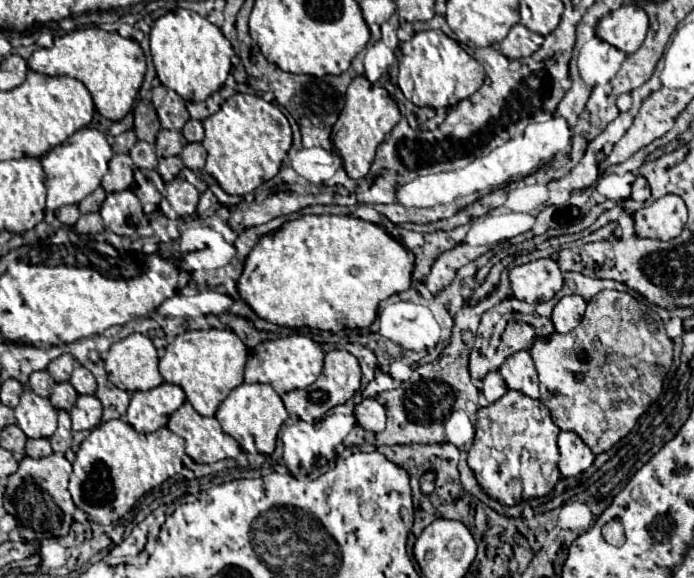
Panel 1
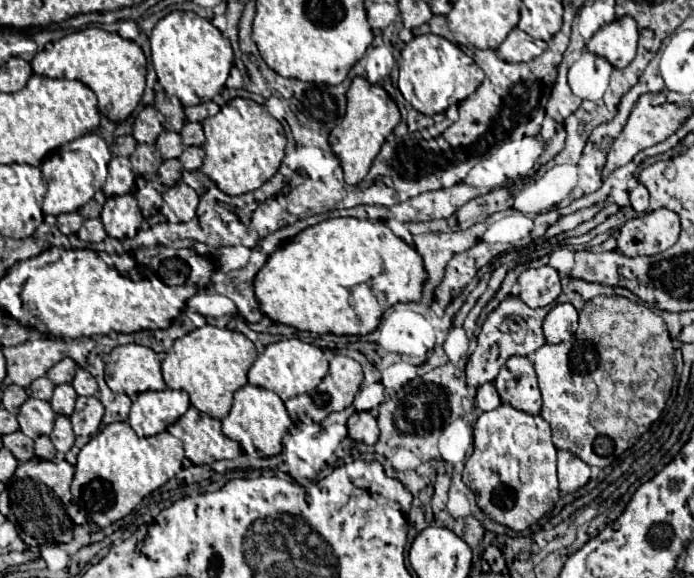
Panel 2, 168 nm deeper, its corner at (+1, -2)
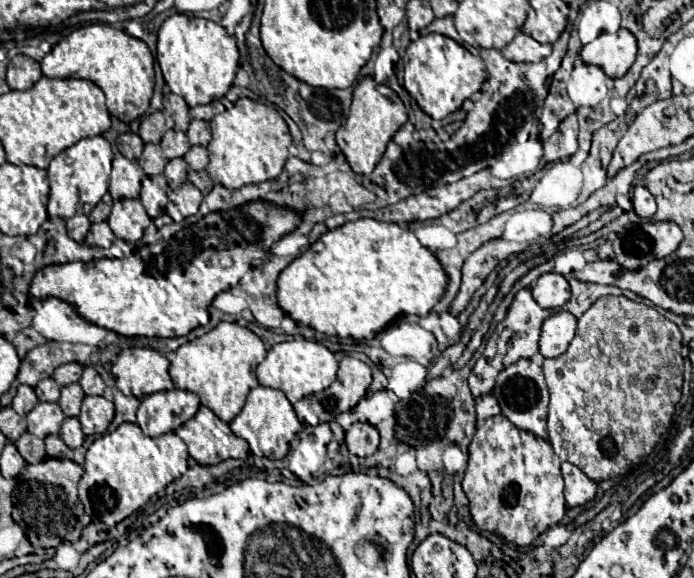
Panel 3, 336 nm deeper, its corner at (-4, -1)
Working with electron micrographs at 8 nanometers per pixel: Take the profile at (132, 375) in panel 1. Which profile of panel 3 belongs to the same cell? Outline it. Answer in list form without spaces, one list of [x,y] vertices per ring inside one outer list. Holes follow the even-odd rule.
[[[126,348],[118,354],[112,374],[122,394],[144,398],[154,392],[172,390],[168,358],[152,348]]]

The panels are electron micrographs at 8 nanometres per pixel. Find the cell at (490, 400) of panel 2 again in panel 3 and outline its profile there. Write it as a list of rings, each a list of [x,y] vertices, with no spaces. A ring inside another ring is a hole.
[[[492,394],[482,396],[478,400],[478,404],[476,404],[476,418],[478,420],[486,420],[486,418],[492,418],[496,414],[500,414],[500,406],[496,404],[496,398]]]

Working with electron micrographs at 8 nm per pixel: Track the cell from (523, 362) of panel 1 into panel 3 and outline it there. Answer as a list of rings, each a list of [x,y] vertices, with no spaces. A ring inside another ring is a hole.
[[[518,360],[512,366],[504,368],[498,378],[496,386],[492,388],[492,396],[498,400],[502,414],[520,430],[534,434],[536,438],[548,440],[546,430],[546,416],[548,416],[548,386],[542,374],[542,366],[532,360]]]

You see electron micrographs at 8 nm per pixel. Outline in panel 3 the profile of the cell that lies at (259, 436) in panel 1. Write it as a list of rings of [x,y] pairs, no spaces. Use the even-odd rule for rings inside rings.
[[[258,386],[248,394],[242,412],[230,422],[230,428],[236,436],[244,438],[250,444],[250,450],[254,456],[266,456],[274,460],[274,458],[284,458],[288,454],[290,442],[302,430],[302,424],[292,404],[280,390]]]

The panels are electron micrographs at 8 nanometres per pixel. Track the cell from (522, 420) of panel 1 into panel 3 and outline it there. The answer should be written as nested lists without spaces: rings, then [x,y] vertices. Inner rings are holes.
[[[494,416],[480,422],[470,446],[468,446],[468,468],[462,480],[462,490],[470,500],[470,516],[474,524],[484,530],[506,538],[516,546],[528,546],[546,528],[558,524],[566,512],[564,506],[564,480],[560,466],[554,462],[554,452],[548,440],[536,440],[530,432],[520,432],[516,426],[508,424],[504,416]]]

